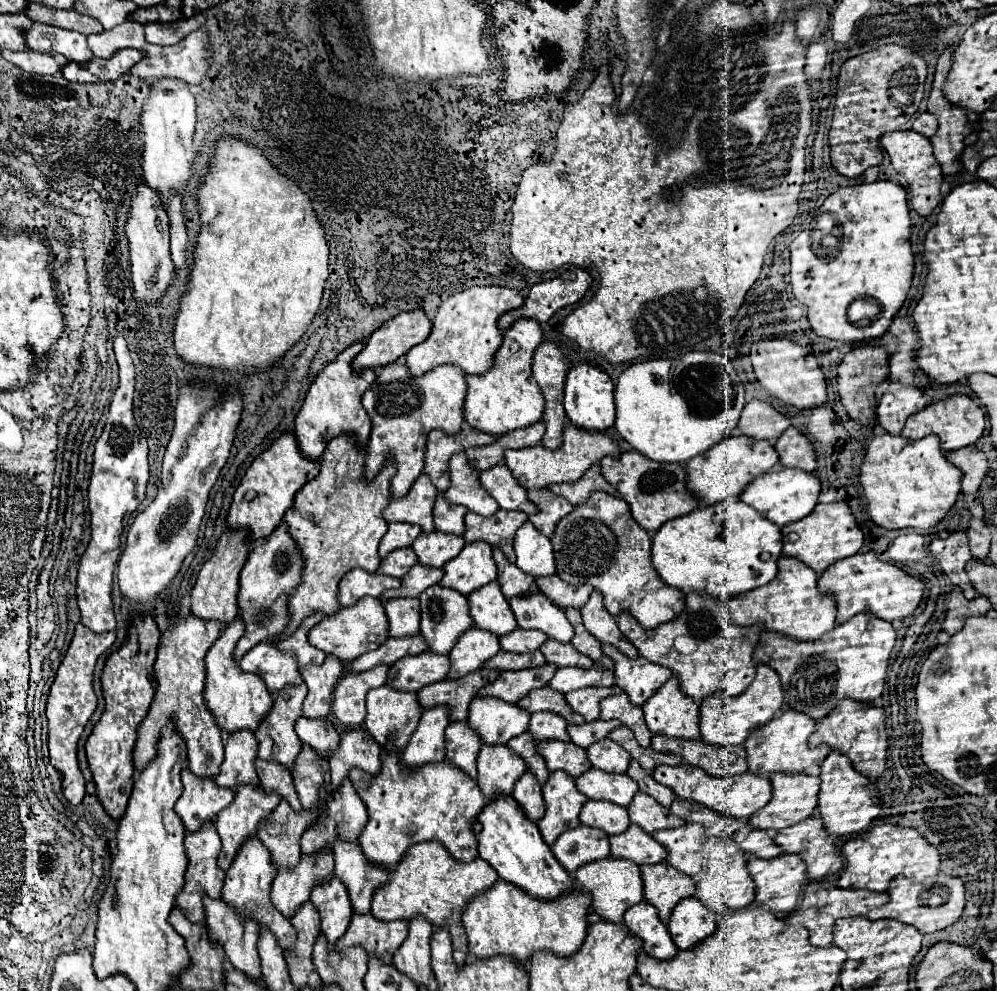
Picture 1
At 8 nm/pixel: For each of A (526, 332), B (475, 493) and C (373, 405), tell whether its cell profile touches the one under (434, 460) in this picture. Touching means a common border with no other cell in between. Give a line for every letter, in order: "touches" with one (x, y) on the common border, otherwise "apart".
A: touches (480, 430)
B: touches (448, 468)
C: touches (427, 440)

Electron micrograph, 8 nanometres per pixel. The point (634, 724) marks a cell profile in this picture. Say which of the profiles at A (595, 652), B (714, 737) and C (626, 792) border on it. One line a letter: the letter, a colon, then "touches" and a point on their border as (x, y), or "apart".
A: apart
B: apart
C: apart

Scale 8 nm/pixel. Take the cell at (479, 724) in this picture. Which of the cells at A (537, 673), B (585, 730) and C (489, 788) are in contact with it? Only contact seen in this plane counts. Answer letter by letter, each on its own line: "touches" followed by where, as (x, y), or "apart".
A: touches (498, 697)
B: apart
C: touches (494, 744)

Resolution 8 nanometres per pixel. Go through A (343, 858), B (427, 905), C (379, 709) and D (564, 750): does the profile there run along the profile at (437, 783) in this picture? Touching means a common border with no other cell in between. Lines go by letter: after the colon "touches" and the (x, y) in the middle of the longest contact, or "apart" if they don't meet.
A: touches (369, 860)
B: touches (443, 847)
C: touches (392, 746)
D: apart

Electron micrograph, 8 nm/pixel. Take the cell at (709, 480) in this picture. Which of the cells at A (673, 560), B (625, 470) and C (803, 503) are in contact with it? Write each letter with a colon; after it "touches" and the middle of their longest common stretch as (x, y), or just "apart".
A: touches (720, 501)
B: touches (689, 488)
C: touches (756, 477)

